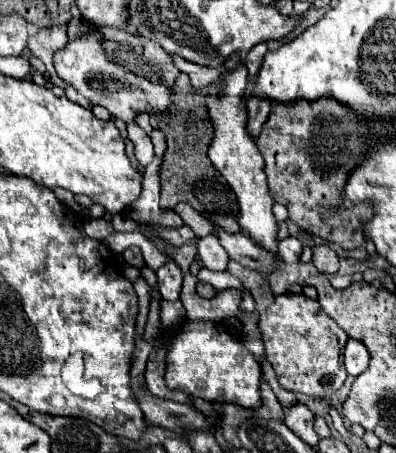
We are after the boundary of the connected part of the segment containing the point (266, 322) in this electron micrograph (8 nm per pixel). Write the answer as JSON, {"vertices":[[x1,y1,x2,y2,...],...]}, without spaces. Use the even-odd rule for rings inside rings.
{"vertices":[[303,293,277,295,267,311,259,315,259,331,283,389,327,401,339,393,347,379,347,371,343,369,343,349,349,337,321,311,319,301,309,299]]}

